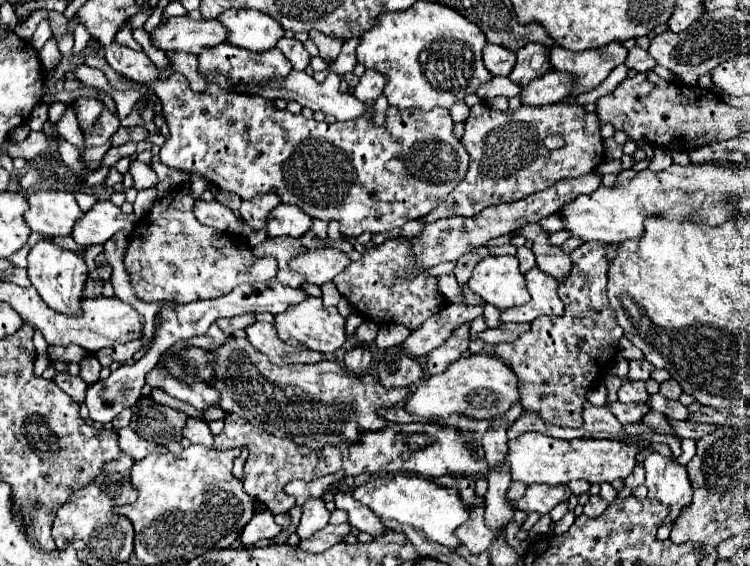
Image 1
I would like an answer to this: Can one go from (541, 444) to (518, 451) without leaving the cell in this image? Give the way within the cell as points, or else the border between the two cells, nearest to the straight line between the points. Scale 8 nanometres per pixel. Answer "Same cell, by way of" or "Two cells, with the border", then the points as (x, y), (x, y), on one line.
Same cell, by way of (529, 452)

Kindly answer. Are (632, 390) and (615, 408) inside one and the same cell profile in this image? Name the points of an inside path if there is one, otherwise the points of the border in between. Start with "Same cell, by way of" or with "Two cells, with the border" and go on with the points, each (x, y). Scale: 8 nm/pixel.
Two cells, with the border (619, 401), (621, 403), (626, 404), (645, 404), (647, 402)

